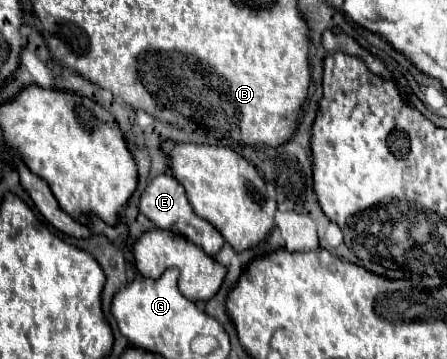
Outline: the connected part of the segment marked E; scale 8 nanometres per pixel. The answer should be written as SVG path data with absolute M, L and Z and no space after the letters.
M167 173L159 175L159 177L153 177L147 185L147 189L141 193L139 197L139 211L149 217L159 229L165 229L165 231L171 231L171 233L177 233L189 241L193 241L197 247L201 247L207 255L215 257L217 251L221 251L221 247L225 245L225 239L223 235L211 225L207 223L205 219L197 217L187 201L187 195L183 191L183 187Z

